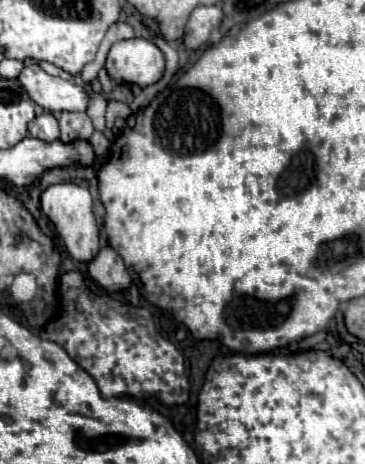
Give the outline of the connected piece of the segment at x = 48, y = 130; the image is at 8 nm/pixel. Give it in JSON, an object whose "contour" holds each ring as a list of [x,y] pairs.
{"contour":[[[44,112],[42,116],[36,116],[28,124],[28,132],[30,132],[30,136],[34,136],[34,138],[38,138],[42,142],[54,142],[54,140],[60,138],[58,120],[50,112]]]}

